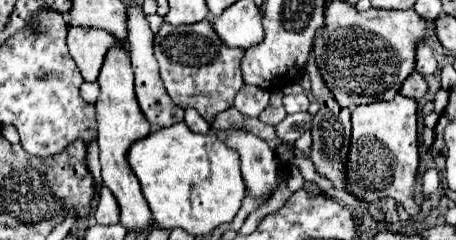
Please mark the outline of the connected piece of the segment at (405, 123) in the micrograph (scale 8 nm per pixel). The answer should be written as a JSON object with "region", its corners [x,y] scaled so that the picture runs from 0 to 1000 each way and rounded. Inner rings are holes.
{"region":[[[871,392],[857,425],[818,425],[783,442],[770,467],[774,550],[761,683],[761,792],[787,833],[836,833],[857,817],[879,842],[901,908],[914,908],[919,858],[906,842],[910,725],[919,692],[914,642],[914,425]]]}

